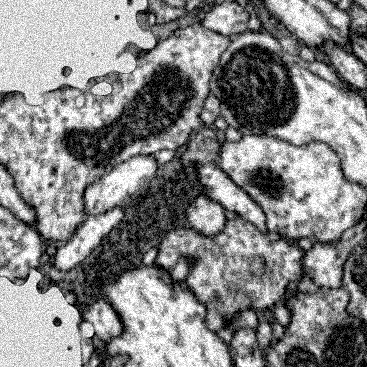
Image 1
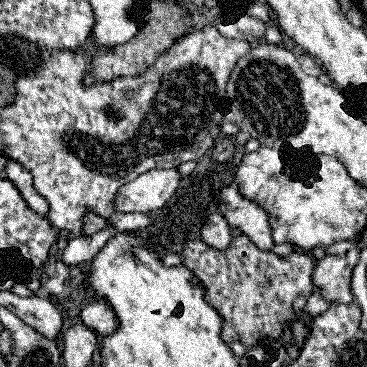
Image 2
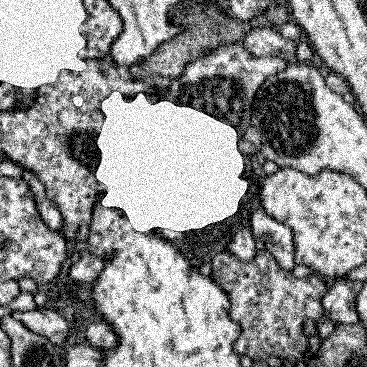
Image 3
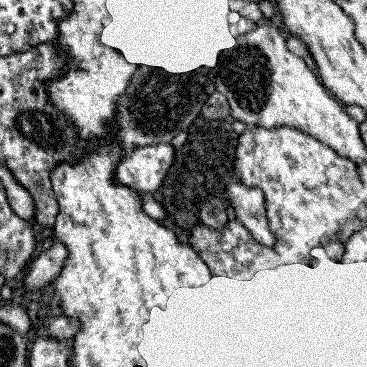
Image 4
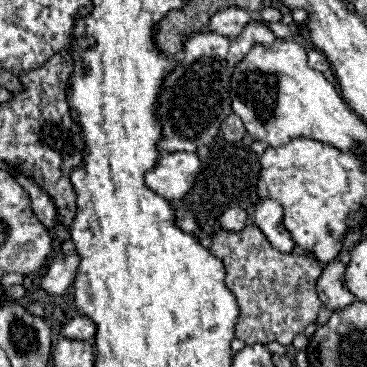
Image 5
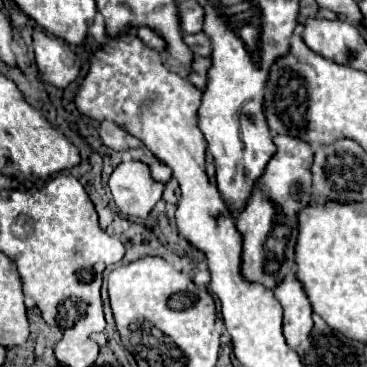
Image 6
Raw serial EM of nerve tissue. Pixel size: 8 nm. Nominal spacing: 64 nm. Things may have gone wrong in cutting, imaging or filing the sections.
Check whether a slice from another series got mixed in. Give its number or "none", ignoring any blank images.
6

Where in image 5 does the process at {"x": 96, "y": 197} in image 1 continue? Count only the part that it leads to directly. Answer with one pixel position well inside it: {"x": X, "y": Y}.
{"x": 176, "y": 174}

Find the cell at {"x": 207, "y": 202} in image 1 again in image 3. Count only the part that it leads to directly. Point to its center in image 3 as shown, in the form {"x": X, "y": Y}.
{"x": 242, "y": 245}

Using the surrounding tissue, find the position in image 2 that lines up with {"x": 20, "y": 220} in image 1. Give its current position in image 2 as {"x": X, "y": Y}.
{"x": 32, "y": 207}

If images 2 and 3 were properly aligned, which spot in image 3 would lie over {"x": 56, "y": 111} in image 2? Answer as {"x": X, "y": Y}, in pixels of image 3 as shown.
{"x": 72, "y": 116}

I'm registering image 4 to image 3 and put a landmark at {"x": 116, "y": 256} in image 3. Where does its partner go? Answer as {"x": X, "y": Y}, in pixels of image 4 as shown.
{"x": 86, "y": 238}

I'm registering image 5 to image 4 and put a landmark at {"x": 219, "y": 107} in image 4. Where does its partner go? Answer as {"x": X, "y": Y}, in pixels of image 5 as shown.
{"x": 236, "y": 127}

